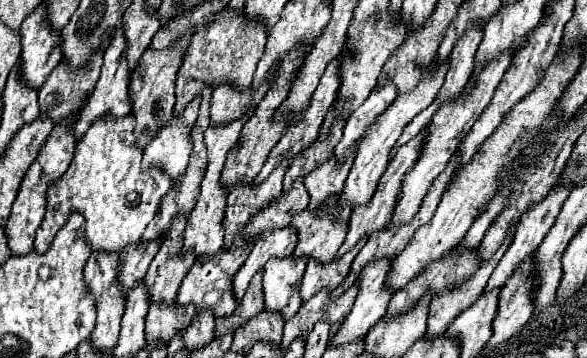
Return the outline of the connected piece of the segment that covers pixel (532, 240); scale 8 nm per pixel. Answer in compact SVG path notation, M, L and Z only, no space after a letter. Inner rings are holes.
M551 189L551 193L547 195L547 201L541 201L539 205L535 205L535 209L527 211L527 217L523 217L523 221L519 221L515 229L513 243L501 257L499 265L495 267L485 287L487 293L493 289L501 289L507 283L507 279L515 275L519 265L535 253L535 249L541 245L551 225L555 223L567 195L569 193L555 193L555 189Z

